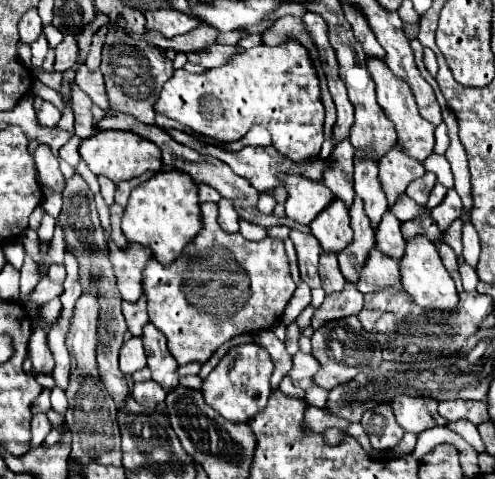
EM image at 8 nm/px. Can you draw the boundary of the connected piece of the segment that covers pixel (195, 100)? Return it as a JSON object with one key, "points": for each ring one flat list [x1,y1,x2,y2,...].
{"points":[[288,41,278,47,258,45,252,49,242,49,226,65,208,69,204,73,188,73,184,69,178,69,166,81,158,103,154,105,154,111,218,143,238,141,248,133,252,125,264,125,272,135,272,147,292,161,316,157,324,141,324,107,320,103,318,77,306,49,298,41]]}

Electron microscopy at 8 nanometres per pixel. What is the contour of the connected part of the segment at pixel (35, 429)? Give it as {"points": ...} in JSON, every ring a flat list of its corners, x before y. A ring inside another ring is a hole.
{"points":[[36,414,32,418,30,431,32,431,32,439,30,439,30,449,36,449,44,443,44,437,50,433,50,421,46,414]]}

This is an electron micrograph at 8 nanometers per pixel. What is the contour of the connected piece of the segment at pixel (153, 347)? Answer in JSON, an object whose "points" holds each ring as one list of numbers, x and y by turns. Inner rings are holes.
{"points":[[146,323,142,331,142,341,148,357,148,367,152,371,152,379,160,383,166,391,170,391,170,387,178,385,178,363,174,363,166,347,166,337,152,323]]}

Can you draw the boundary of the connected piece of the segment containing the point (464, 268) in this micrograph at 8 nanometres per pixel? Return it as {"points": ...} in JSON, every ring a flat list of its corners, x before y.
{"points":[[460,263,460,275,462,275,464,289,466,291,474,291,476,289,476,283,478,283,478,277,476,277,474,267,470,267,468,263]]}

